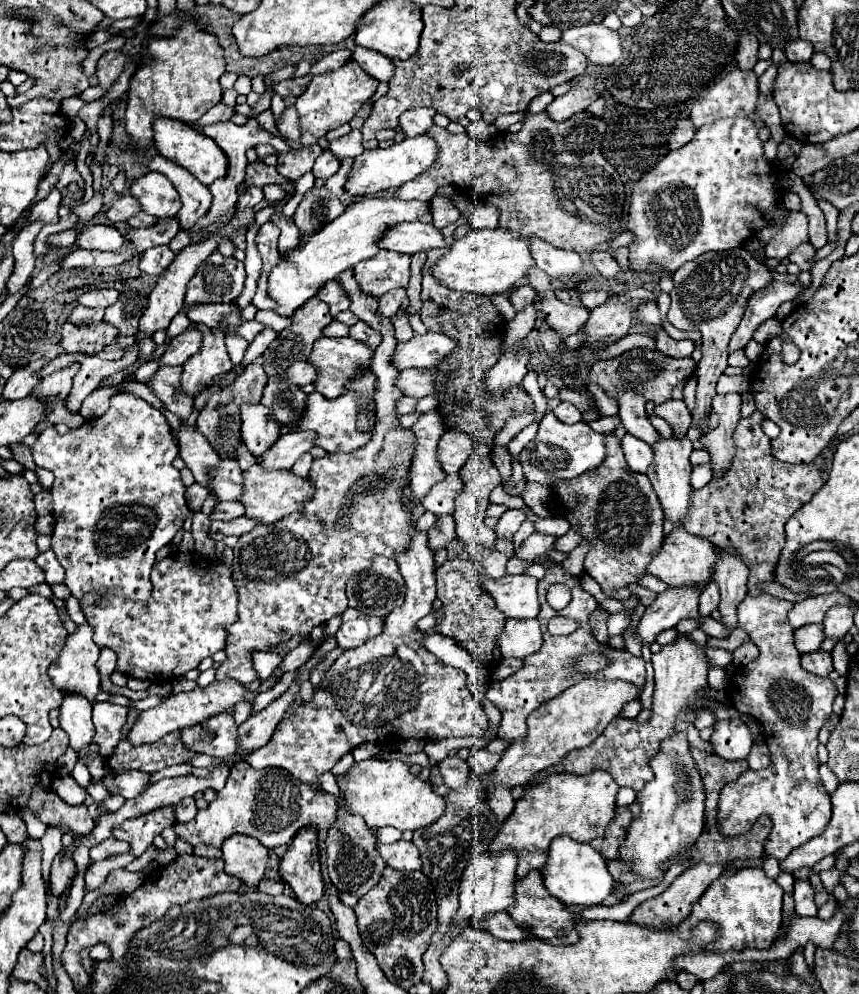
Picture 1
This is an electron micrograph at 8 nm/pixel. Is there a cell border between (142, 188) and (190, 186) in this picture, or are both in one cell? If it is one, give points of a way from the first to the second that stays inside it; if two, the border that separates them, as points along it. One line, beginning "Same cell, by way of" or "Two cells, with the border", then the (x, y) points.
Two cells, with the border (149, 171), (158, 171), (166, 175), (166, 178), (169, 178), (169, 181), (173, 183), (178, 191), (182, 207), (176, 217)

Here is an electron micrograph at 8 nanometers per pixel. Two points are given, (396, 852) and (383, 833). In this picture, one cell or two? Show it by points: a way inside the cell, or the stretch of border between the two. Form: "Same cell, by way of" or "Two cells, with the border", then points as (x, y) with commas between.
Two cells, with the border (380, 843), (383, 843), (384, 845), (391, 845), (391, 843), (396, 843), (397, 841), (399, 841), (399, 839), (402, 839)

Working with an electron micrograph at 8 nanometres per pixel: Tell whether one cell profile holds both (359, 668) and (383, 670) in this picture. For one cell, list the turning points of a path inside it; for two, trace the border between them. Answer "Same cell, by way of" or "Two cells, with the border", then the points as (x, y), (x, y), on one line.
Same cell, by way of (371, 667)

